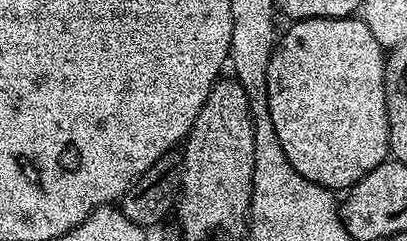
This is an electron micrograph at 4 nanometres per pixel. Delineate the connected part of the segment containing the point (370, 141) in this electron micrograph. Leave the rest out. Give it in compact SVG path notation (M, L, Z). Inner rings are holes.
M362 17L300 19L290 26L284 35L282 32L269 61L267 92L273 129L285 157L289 157L289 165L301 177L339 193L361 181L365 173L377 169L389 155L383 80L385 49Z

